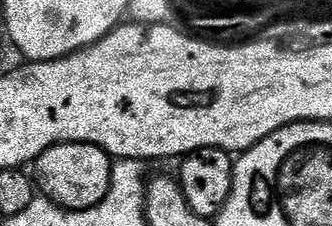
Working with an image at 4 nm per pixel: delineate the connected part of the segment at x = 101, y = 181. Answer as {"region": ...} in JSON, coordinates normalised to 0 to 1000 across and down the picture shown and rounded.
{"region":[[[193,628],[111,695],[105,805],[145,889],[187,929],[259,929],[298,903],[334,832],[340,717],[298,646],[259,628]]]}

